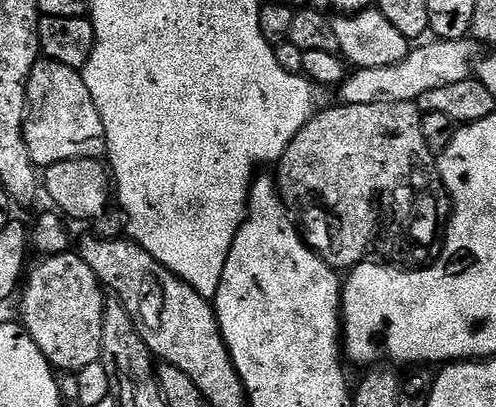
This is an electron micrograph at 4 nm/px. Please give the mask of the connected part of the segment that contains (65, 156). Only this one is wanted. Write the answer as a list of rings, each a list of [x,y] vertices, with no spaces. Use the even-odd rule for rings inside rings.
[[[39,60],[30,74],[29,93],[32,95],[32,120],[26,124],[26,143],[35,166],[45,168],[73,158],[101,159],[106,154],[104,124],[100,112],[96,112],[96,104],[92,104],[92,92],[88,92],[88,84],[84,84],[79,71],[64,64]]]

